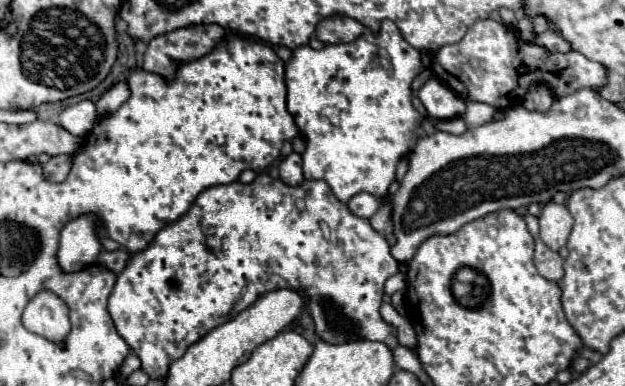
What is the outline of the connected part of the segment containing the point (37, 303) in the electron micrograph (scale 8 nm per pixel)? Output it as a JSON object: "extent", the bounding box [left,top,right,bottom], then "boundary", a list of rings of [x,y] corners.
{"extent":[22,291,68,343],"boundary":[[[40,291],[30,299],[22,313],[22,323],[28,331],[60,343],[68,331],[68,307],[52,291]]]}

